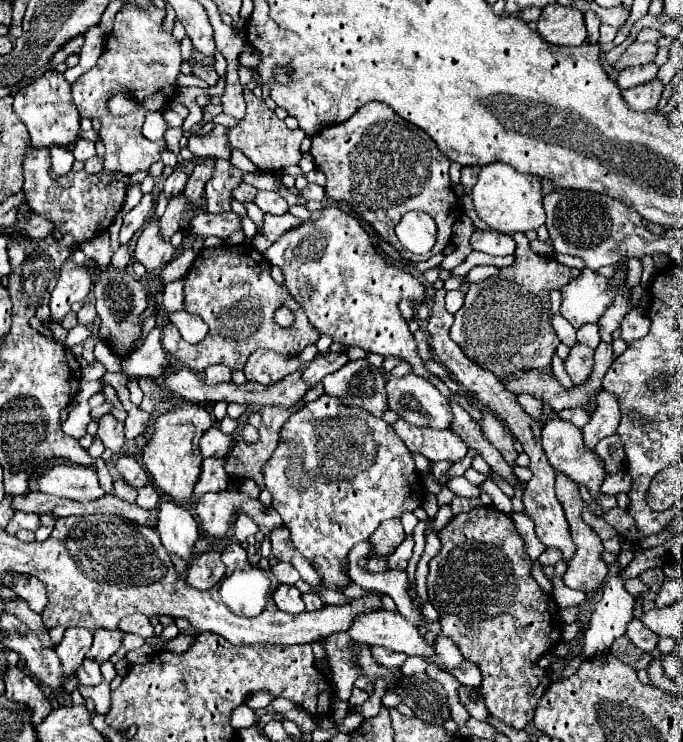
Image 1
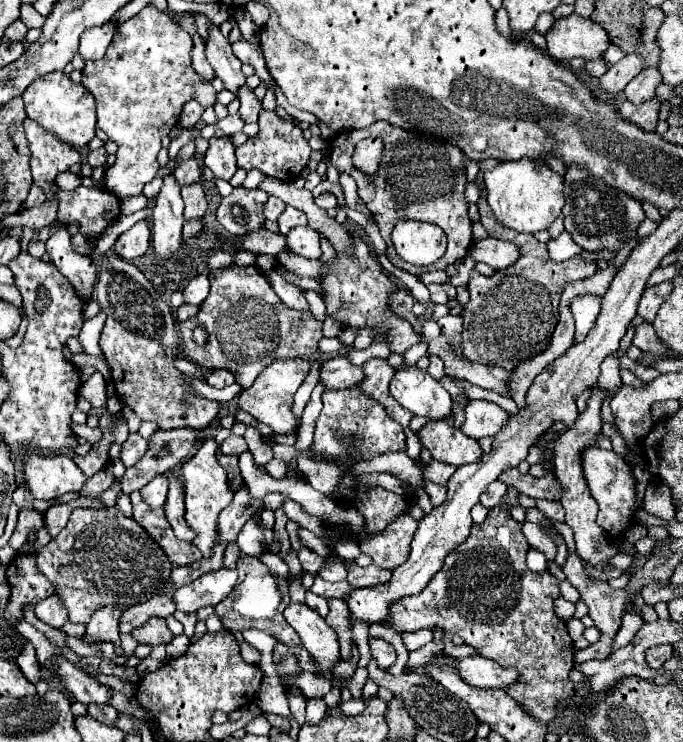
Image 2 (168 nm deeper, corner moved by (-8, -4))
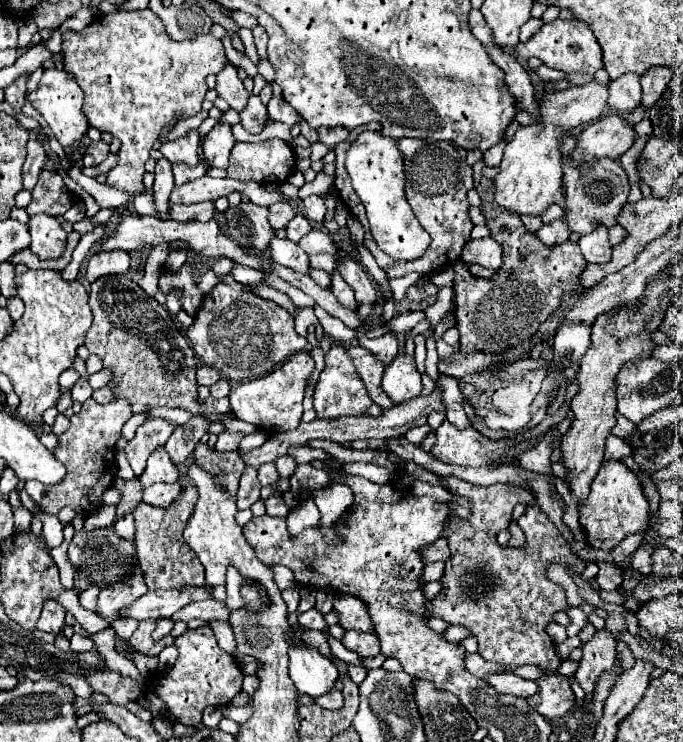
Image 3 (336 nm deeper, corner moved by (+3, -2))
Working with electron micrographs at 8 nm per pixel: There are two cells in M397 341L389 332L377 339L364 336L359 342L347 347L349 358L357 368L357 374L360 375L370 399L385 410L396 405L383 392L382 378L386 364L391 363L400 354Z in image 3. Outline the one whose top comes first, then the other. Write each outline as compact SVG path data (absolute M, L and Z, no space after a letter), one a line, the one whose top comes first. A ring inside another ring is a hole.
M389 332L377 339L369 339L364 336L364 338L359 340L359 344L364 349L370 351L372 355L375 355L379 360L389 364L398 354L400 354L397 341L398 340L393 336L393 334Z
M355 342L347 348L349 358L351 358L354 366L357 368L357 374L360 375L370 399L385 410L395 406L394 401L383 392L382 388L382 378L386 363L360 346L359 342Z

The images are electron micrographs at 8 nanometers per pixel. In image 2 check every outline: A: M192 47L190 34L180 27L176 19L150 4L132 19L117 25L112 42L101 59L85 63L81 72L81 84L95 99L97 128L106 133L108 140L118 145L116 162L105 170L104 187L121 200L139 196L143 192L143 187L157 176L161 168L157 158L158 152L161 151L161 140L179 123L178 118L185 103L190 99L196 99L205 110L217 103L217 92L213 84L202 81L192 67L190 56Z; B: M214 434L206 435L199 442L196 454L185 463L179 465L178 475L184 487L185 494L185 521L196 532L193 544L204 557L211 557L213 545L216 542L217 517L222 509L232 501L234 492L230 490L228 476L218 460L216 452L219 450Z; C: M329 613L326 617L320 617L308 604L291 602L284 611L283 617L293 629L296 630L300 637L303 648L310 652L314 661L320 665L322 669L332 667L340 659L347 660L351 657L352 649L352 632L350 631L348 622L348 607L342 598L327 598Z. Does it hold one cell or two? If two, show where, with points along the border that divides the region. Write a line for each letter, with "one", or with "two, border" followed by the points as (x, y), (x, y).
A: one
B: one
C: two, border (325, 617), (326, 623), (336, 633), (340, 658)

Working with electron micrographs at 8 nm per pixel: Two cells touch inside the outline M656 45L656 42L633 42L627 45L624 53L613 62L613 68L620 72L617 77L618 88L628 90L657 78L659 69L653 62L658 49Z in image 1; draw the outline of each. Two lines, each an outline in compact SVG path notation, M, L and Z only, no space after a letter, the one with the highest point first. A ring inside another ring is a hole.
M633 42L627 45L624 53L613 62L613 68L616 71L623 72L623 69L634 67L638 65L646 65L646 63L653 62L657 53L657 43L642 43Z
M654 62L623 69L623 72L620 72L617 77L618 88L628 90L632 87L638 87L638 85L648 84L649 81L657 78L658 71L658 66Z

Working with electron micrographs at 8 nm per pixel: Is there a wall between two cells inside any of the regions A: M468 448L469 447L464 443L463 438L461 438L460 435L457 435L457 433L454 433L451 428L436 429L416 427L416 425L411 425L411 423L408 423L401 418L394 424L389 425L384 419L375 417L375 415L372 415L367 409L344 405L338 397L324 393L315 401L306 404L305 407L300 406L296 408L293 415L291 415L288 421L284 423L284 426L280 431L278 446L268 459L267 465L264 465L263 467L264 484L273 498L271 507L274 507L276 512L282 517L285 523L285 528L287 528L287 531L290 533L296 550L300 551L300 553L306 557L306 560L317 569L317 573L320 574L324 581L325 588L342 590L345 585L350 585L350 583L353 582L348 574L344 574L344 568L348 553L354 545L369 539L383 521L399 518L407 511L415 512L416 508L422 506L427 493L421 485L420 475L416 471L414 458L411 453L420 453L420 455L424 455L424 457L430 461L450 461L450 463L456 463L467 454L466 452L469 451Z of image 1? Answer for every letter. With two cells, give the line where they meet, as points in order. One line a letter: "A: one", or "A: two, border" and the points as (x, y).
A: two, border (392, 425), (397, 436), (411, 452)

